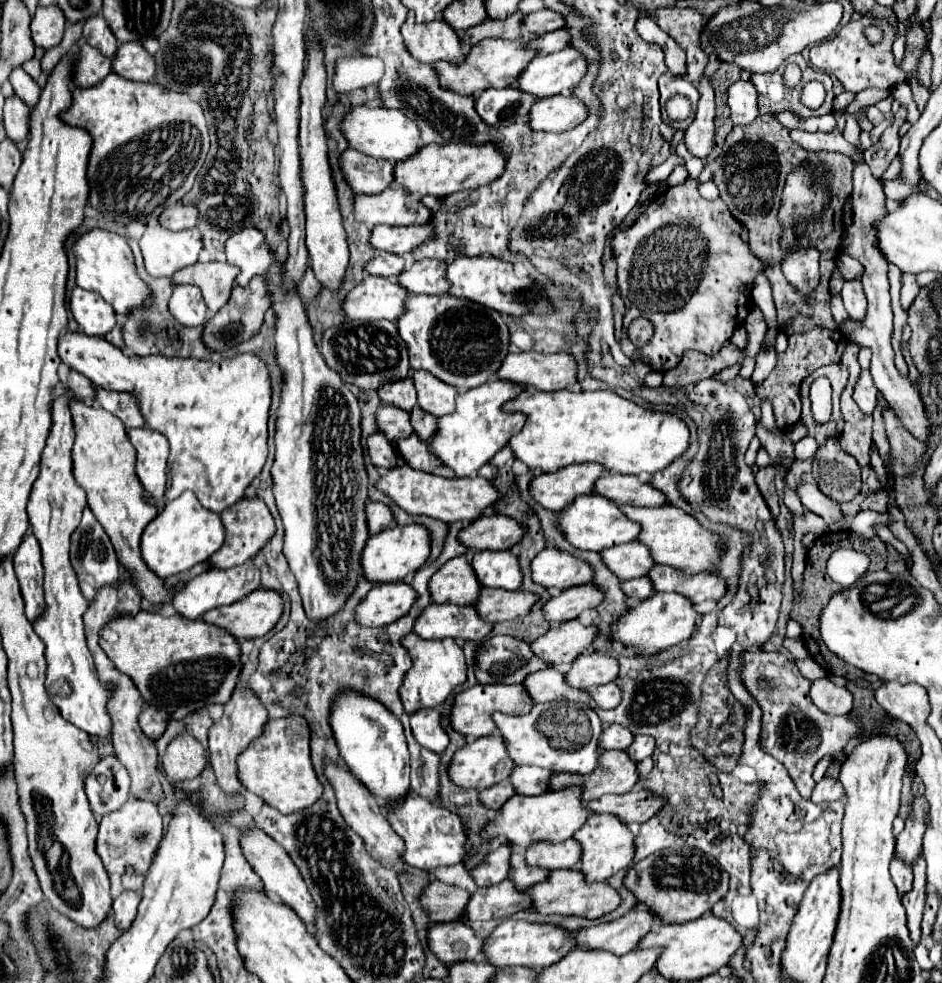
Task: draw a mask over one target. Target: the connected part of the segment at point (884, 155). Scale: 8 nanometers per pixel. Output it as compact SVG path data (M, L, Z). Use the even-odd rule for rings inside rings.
M899 107L899 111L895 113L895 121L889 129L885 129L885 133L881 135L881 139L869 149L863 153L865 157L865 163L871 167L871 173L881 179L883 171L889 167L889 163L897 157L897 151L899 151L899 127L905 123L907 119L907 107Z

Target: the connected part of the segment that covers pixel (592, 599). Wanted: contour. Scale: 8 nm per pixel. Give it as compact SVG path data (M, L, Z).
M593 583L565 589L559 597L553 597L545 605L545 619L549 619L551 623L575 619L585 609L599 607L601 599L605 599L605 595L601 595L601 591L597 591L597 587L593 587Z

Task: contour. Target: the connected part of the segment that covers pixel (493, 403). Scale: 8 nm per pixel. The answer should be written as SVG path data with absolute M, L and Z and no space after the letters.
M505 379L485 383L473 391L457 395L457 409L451 415L439 419L439 429L431 439L431 451L443 461L445 467L451 467L457 477L471 477L483 467L493 455L507 445L507 441L519 433L527 421L527 415L509 413L503 409L505 403L513 401L525 387L513 387Z

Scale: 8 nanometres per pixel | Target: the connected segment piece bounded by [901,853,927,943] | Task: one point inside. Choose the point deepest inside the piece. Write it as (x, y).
(914, 901)

